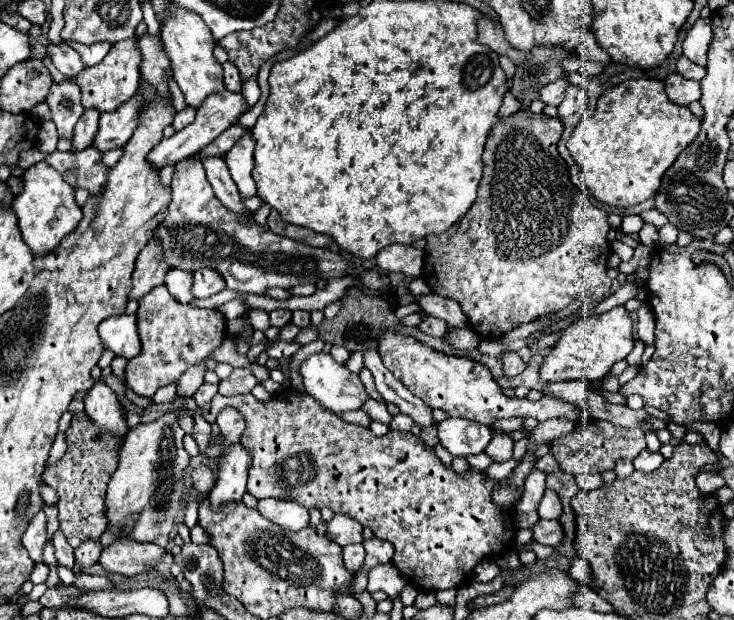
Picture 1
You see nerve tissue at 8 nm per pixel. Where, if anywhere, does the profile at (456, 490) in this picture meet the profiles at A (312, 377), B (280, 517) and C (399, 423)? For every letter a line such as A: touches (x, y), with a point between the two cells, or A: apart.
A: touches (320, 405)
B: touches (285, 500)
C: touches (405, 431)

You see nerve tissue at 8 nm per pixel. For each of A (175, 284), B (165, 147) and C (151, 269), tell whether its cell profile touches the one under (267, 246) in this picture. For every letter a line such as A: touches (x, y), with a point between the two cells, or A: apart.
A: touches (182, 269)
B: touches (182, 159)
C: touches (162, 252)

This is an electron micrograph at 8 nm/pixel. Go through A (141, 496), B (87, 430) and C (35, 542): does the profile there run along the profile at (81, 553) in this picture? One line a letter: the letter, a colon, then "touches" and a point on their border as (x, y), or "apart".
A: apart
B: touches (86, 540)
C: apart

